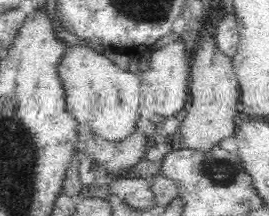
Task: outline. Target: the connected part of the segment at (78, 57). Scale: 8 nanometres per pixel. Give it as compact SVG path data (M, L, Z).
M61 41L61 45L63 51L57 60L56 74L65 91L67 113L75 122L89 126L92 134L112 140L125 138L139 119L139 74L134 75L117 67L110 58L83 44L71 46Z

